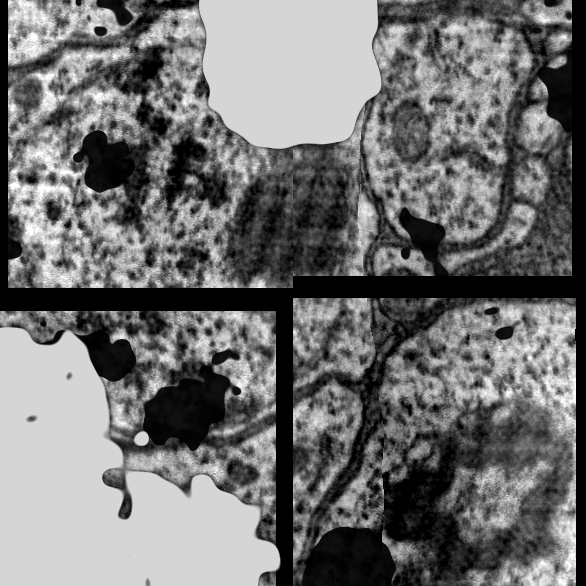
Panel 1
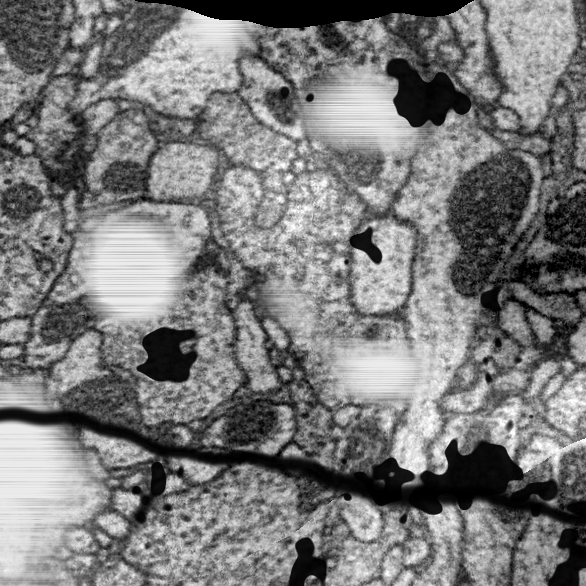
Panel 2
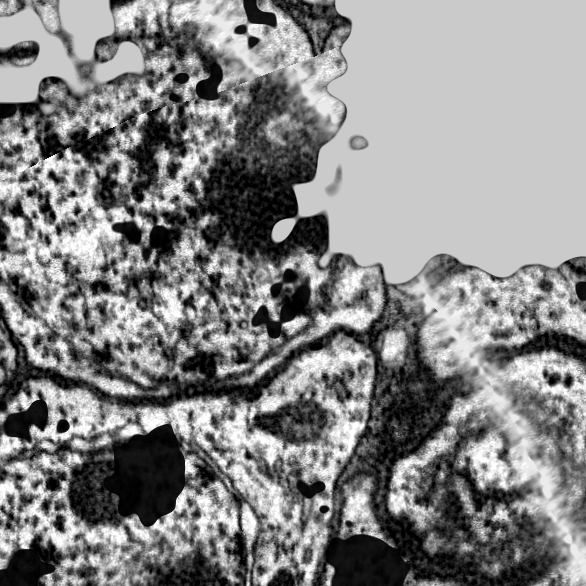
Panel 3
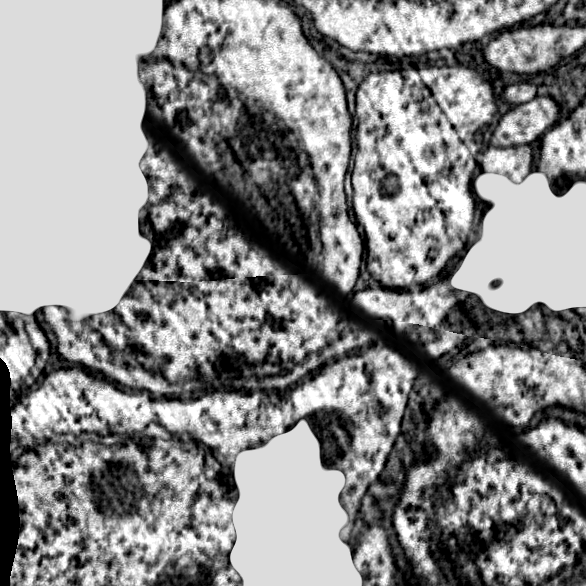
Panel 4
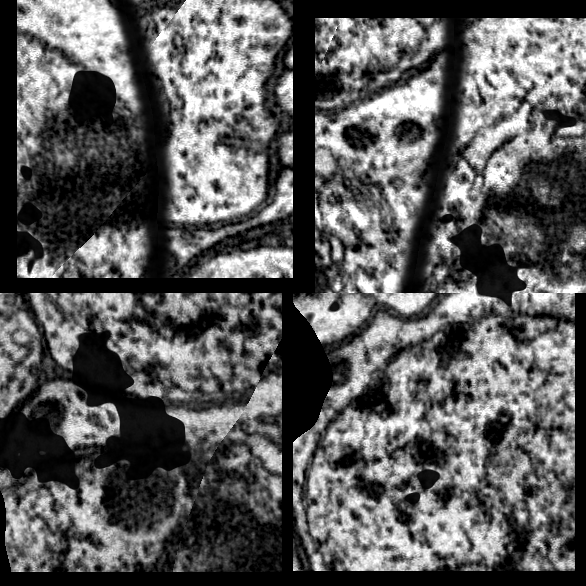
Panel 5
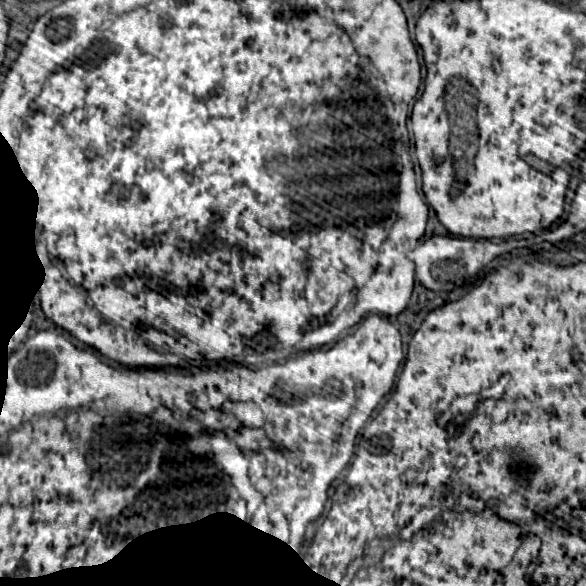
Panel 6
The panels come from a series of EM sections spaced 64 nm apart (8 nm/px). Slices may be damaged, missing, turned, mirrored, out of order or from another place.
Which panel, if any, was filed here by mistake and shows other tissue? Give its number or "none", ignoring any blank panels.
2

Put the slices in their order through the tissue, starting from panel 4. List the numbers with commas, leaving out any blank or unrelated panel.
4, 3, 1, 5, 6

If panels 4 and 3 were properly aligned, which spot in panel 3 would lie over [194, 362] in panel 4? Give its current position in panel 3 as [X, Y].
[162, 363]

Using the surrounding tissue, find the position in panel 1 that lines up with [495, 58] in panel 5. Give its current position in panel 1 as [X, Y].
[439, 362]

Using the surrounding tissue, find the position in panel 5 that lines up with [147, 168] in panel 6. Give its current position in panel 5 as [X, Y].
[440, 500]

